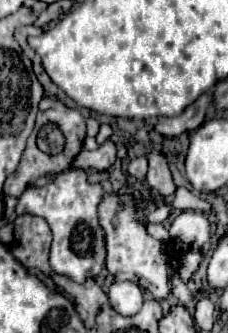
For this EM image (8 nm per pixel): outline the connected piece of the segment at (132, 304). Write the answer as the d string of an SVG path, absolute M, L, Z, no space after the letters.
M115 282L109 288L109 302L115 312L135 316L143 306L143 288L135 282Z

